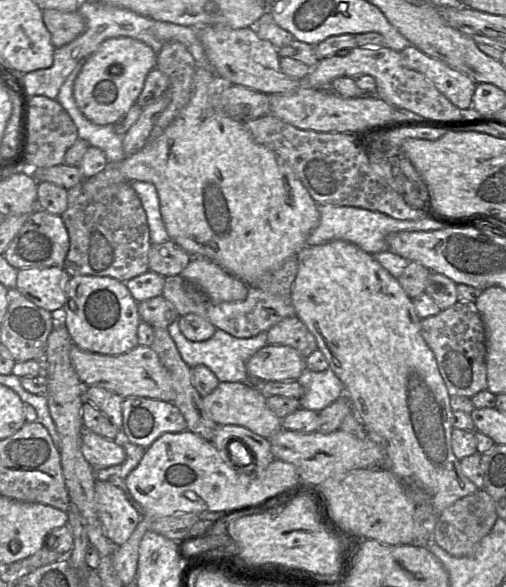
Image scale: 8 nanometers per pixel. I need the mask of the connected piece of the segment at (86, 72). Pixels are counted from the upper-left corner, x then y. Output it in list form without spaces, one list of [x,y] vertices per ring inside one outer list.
[[[117,37],[102,42],[86,60],[74,81],[76,105],[92,123],[114,125],[137,101],[147,74],[156,66],[157,54],[139,40]]]

